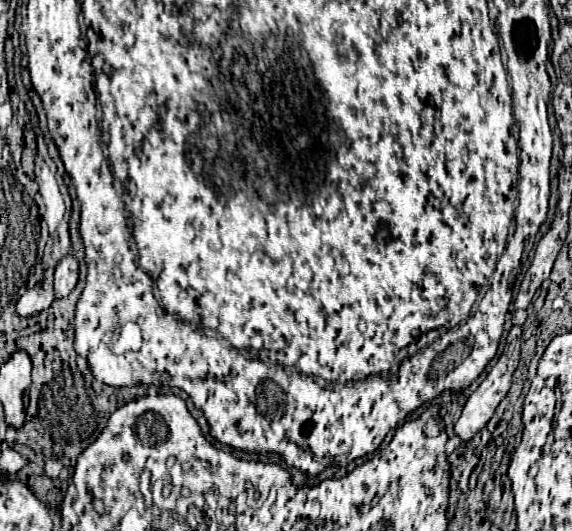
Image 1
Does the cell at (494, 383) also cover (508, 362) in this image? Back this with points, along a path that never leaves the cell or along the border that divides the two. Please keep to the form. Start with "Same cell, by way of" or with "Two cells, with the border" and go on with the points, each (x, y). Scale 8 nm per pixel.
Same cell, by way of (498, 384), (505, 379), (510, 367)

